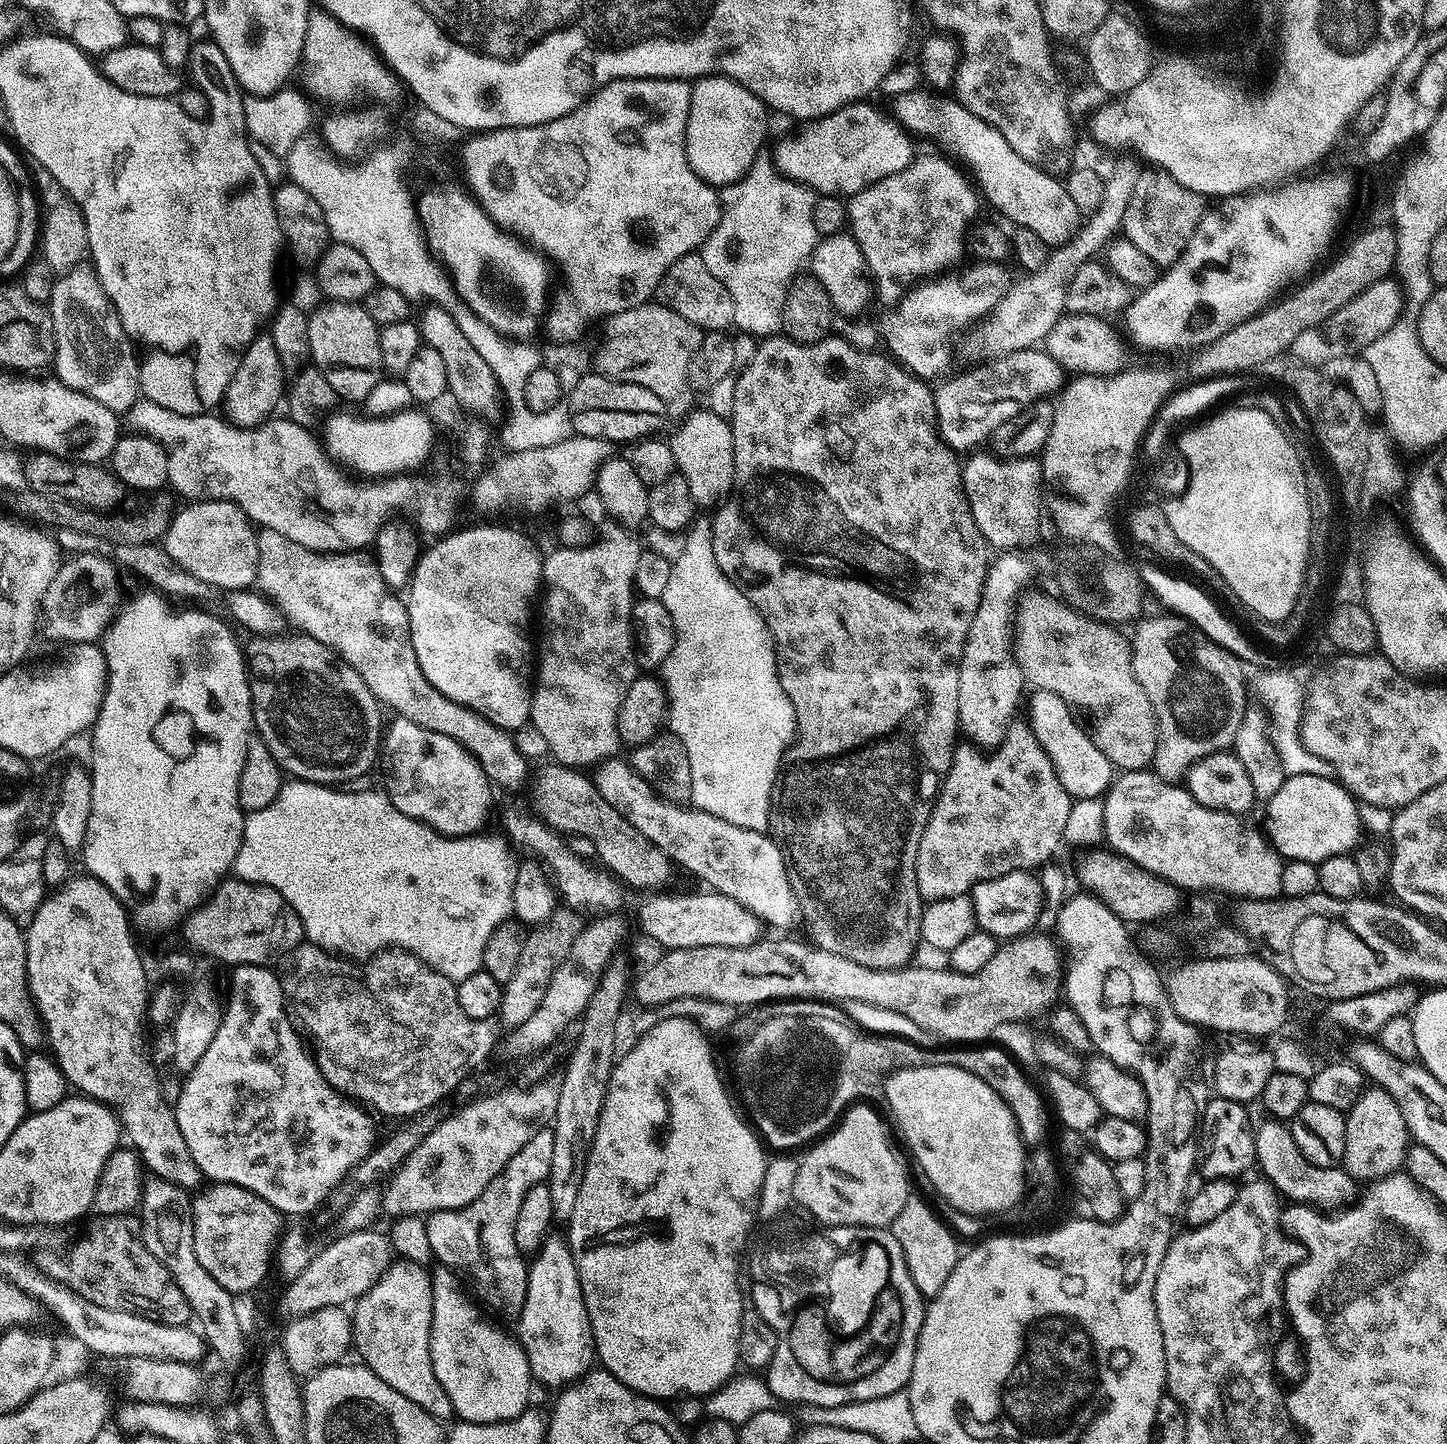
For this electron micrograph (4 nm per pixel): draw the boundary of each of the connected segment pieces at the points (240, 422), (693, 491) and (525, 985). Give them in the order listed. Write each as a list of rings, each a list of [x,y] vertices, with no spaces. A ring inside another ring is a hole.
[[[257,334],[250,346],[242,354],[238,370],[228,387],[228,393],[222,401],[223,411],[227,419],[239,428],[255,428],[263,424],[273,415],[276,403],[283,401],[286,396],[286,369],[278,358],[278,350],[274,346],[271,334]]]
[[[700,408],[692,412],[667,437],[670,450],[674,450],[674,462],[679,475],[686,478],[690,494],[697,505],[712,504],[716,506],[732,491],[734,482],[734,438],[732,425],[716,412],[707,412]]]
[[[557,910],[547,924],[525,935],[522,955],[518,966],[514,969],[514,978],[510,978],[510,982],[503,985],[504,993],[498,1013],[498,1024],[501,1029],[513,1030],[522,1026],[534,1014],[534,1010],[542,1006],[542,998],[546,995],[548,983],[554,972],[558,970],[558,966],[566,962],[570,954],[570,946],[574,946],[574,938],[581,927],[582,920],[577,913],[571,910]]]

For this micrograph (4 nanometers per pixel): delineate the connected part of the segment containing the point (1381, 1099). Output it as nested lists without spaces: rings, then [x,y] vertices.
[[[1368,1086],[1361,1091],[1358,1102],[1345,1115],[1346,1122],[1346,1150],[1342,1167],[1357,1182],[1371,1182],[1380,1180],[1384,1176],[1389,1176],[1391,1172],[1398,1172],[1404,1168],[1404,1159],[1410,1147],[1410,1137],[1406,1118],[1402,1118],[1402,1110],[1398,1108],[1398,1102],[1390,1095],[1385,1088]]]

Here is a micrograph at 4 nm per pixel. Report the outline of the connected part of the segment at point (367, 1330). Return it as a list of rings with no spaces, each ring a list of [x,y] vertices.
[[[403,1258],[397,1259],[366,1294],[355,1300],[350,1315],[354,1352],[361,1356],[357,1357],[367,1368],[378,1374],[386,1386],[394,1386],[398,1394],[410,1398],[414,1406],[422,1406],[435,1420],[451,1421],[454,1413],[450,1398],[446,1398],[446,1390],[442,1390],[442,1382],[438,1382],[430,1358],[432,1277],[429,1269]]]

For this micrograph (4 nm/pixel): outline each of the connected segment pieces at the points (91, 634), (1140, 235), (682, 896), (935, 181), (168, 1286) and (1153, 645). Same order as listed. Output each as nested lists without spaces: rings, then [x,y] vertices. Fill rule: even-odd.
[[[84,552],[73,560],[65,559],[60,565],[58,574],[54,574],[50,586],[46,586],[46,594],[40,603],[38,628],[42,636],[48,640],[57,640],[65,646],[99,641],[121,603],[119,574],[121,575],[117,565],[107,555],[106,557],[95,556],[92,552]]]
[[[1155,166],[1147,170],[1141,171],[1138,182],[1134,182],[1134,194],[1130,194],[1130,206],[1126,206],[1122,236],[1123,239],[1134,242],[1134,246],[1138,246],[1142,254],[1148,255],[1150,262],[1154,262],[1157,269],[1163,270],[1178,262],[1182,250],[1186,250],[1188,240],[1194,234],[1202,215],[1202,197],[1194,190],[1184,188],[1174,178],[1170,178],[1170,174],[1161,172]]]
[[[703,890],[704,892],[680,892],[677,896],[660,896],[664,894],[652,894],[649,900],[644,900],[640,904],[640,909],[637,910],[636,916],[640,919],[640,928],[653,940],[656,944],[661,944],[661,949],[667,950],[670,948],[693,948],[694,946],[750,946],[755,944],[757,940],[761,939],[762,932],[762,921],[754,915],[750,910],[746,910],[746,906],[742,906],[734,898],[724,896],[720,892],[714,892],[711,890]]]
[[[917,155],[917,156],[916,156],[916,157],[915,157],[915,158],[914,158],[914,159],[913,159],[913,160],[912,160],[912,162],[911,162],[911,164],[910,164],[910,166],[908,166],[908,167],[907,167],[907,168],[906,168],[906,170],[898,170],[898,174],[890,174],[890,175],[889,175],[889,176],[887,176],[887,177],[886,177],[886,178],[882,178],[882,179],[881,179],[881,180],[879,180],[879,181],[878,181],[878,182],[874,182],[874,183],[873,183],[873,184],[871,184],[871,185],[870,185],[870,186],[866,186],[866,190],[862,190],[862,191],[861,191],[861,192],[855,192],[855,194],[854,194],[854,195],[852,195],[852,197],[851,197],[851,198],[850,198],[850,199],[849,199],[849,200],[848,200],[848,201],[847,201],[847,204],[846,204],[846,205],[847,205],[847,221],[848,221],[848,222],[849,222],[849,223],[850,223],[850,235],[851,235],[851,236],[852,236],[852,237],[853,237],[853,238],[854,238],[854,239],[855,239],[855,240],[856,240],[856,241],[857,241],[857,242],[858,242],[858,246],[859,246],[859,247],[860,247],[860,249],[861,249],[861,250],[862,250],[862,254],[863,254],[863,255],[864,255],[864,260],[865,260],[865,262],[867,262],[867,263],[868,263],[868,270],[869,270],[869,273],[870,273],[870,276],[871,276],[871,279],[872,279],[872,280],[873,280],[873,281],[874,281],[874,292],[875,292],[875,295],[876,295],[876,296],[877,296],[877,297],[878,297],[878,300],[879,300],[879,296],[880,296],[880,300],[881,300],[881,302],[882,302],[882,303],[884,303],[884,306],[892,306],[892,305],[895,305],[895,303],[896,303],[896,301],[897,301],[897,300],[899,300],[899,299],[900,299],[900,297],[901,297],[901,296],[903,296],[903,295],[904,295],[904,293],[905,293],[905,291],[906,291],[906,290],[907,290],[907,289],[909,289],[909,288],[911,288],[911,287],[913,287],[913,285],[915,285],[915,284],[916,284],[916,283],[917,283],[917,282],[920,282],[920,281],[923,281],[923,280],[924,280],[924,279],[925,279],[925,278],[930,278],[930,277],[932,277],[932,276],[934,276],[934,275],[935,275],[935,274],[940,274],[940,273],[943,273],[943,272],[944,272],[944,271],[945,271],[945,269],[947,269],[947,268],[948,268],[948,267],[949,267],[949,266],[952,266],[952,265],[948,265],[948,266],[947,266],[947,264],[952,264],[952,263],[954,263],[954,262],[955,262],[955,260],[956,260],[956,259],[958,259],[958,258],[959,258],[959,256],[960,256],[960,255],[962,255],[962,254],[963,254],[963,255],[965,255],[965,252],[966,252],[966,245],[965,245],[965,243],[964,243],[964,234],[965,234],[965,232],[966,232],[966,231],[967,231],[967,229],[968,229],[968,225],[969,225],[969,224],[971,224],[971,223],[973,223],[973,221],[975,221],[975,220],[976,220],[976,219],[977,219],[977,216],[978,216],[978,213],[976,213],[976,194],[977,194],[977,198],[978,198],[978,192],[977,192],[977,189],[976,189],[976,188],[975,188],[975,187],[973,187],[973,189],[972,189],[972,188],[971,188],[971,186],[970,186],[970,185],[968,185],[968,180],[967,180],[967,178],[966,178],[966,177],[964,177],[964,176],[963,176],[963,174],[962,174],[962,173],[960,173],[960,172],[959,172],[959,170],[958,170],[958,169],[956,169],[956,168],[955,168],[955,166],[954,166],[954,165],[952,165],[952,164],[951,164],[951,162],[950,162],[950,161],[948,161],[948,160],[943,160],[943,158],[942,158],[942,157],[940,157],[940,156],[920,156],[920,155]]]
[[[110,1216],[97,1219],[97,1221],[91,1232],[80,1243],[66,1249],[65,1252],[45,1251],[43,1253],[45,1256],[39,1257],[39,1266],[45,1274],[70,1286],[70,1290],[74,1290],[74,1294],[82,1294],[82,1298],[86,1298],[86,1302],[106,1306],[106,1310],[122,1310],[130,1314],[148,1316],[166,1326],[187,1325],[193,1319],[190,1302],[186,1302],[182,1290],[178,1290],[178,1282],[174,1282],[174,1278],[170,1278],[170,1270],[166,1270],[166,1266],[162,1266],[162,1262],[158,1262],[158,1258],[154,1258],[154,1254],[150,1254],[150,1250],[146,1250],[137,1229],[135,1227],[128,1228],[129,1221],[123,1216]]]
[[[1145,615],[1135,625],[1136,633],[1130,636],[1132,665],[1156,715],[1158,746],[1151,767],[1163,780],[1180,782],[1194,762],[1233,747],[1246,707],[1246,668],[1190,621],[1163,615]]]

